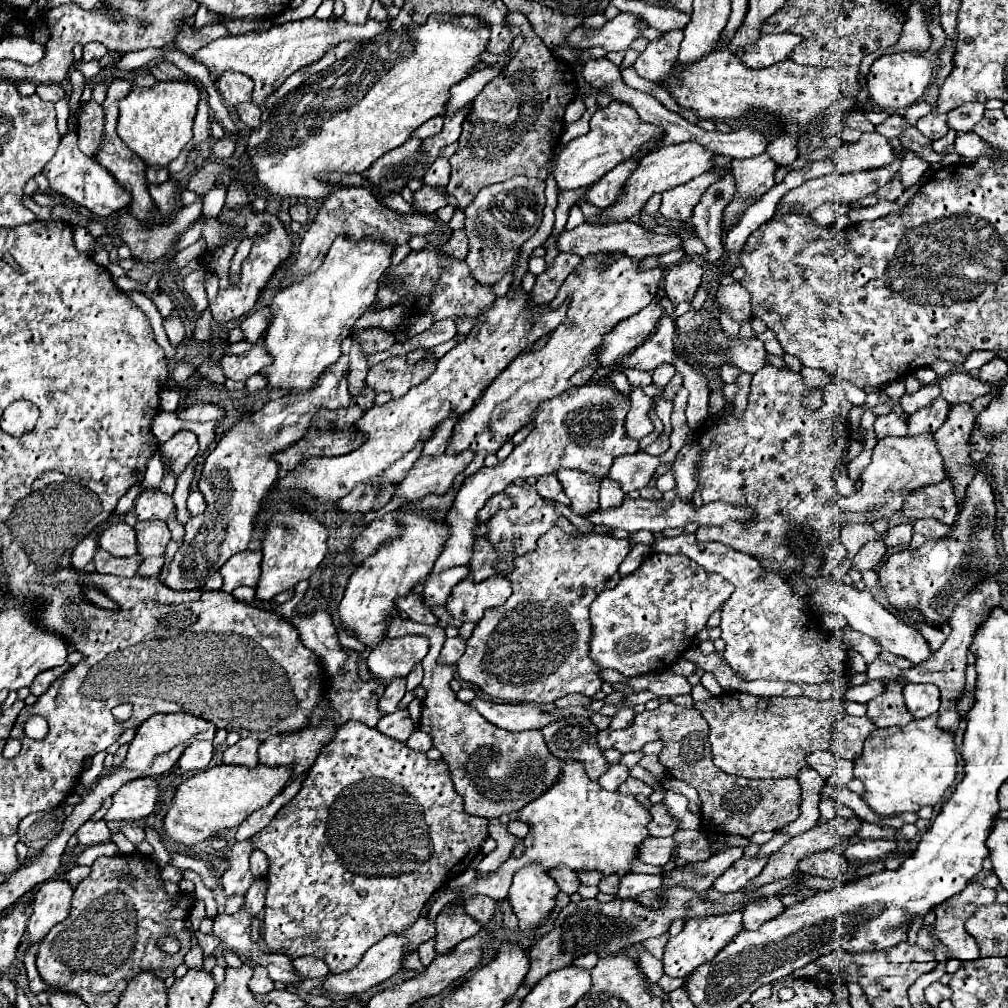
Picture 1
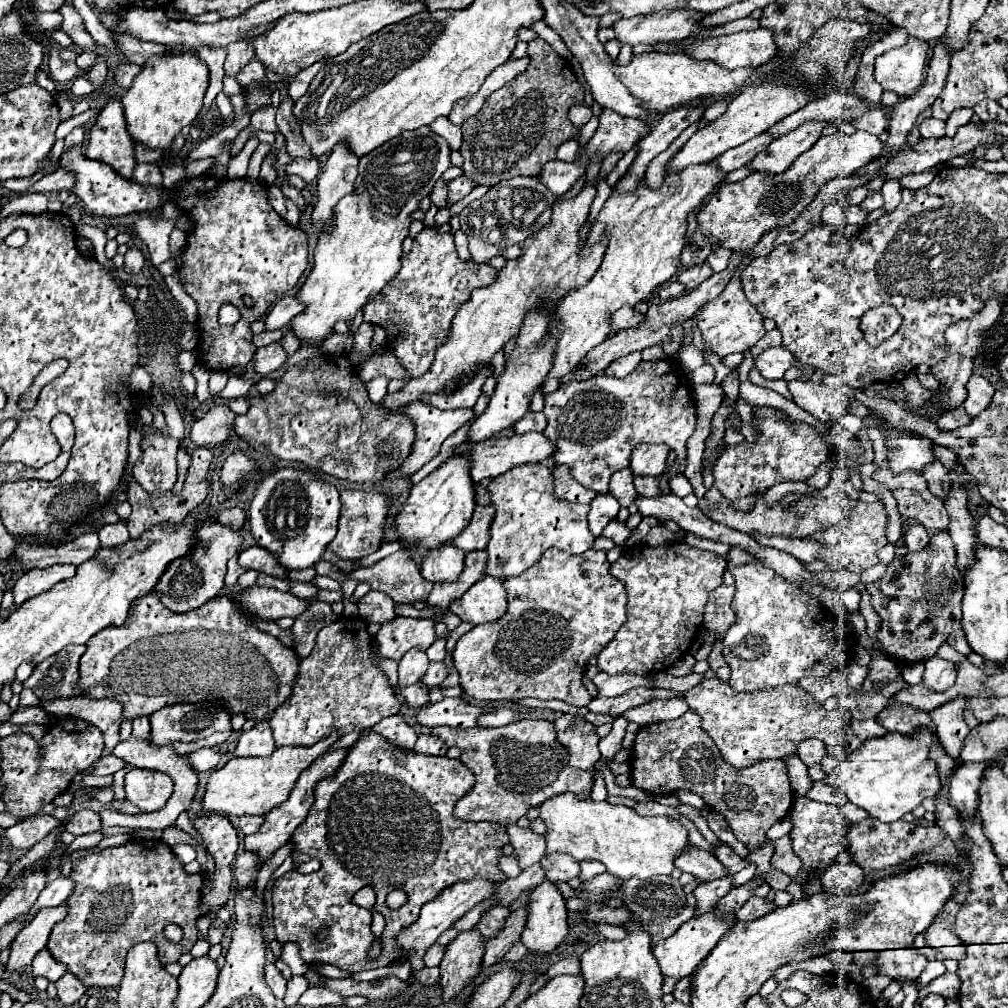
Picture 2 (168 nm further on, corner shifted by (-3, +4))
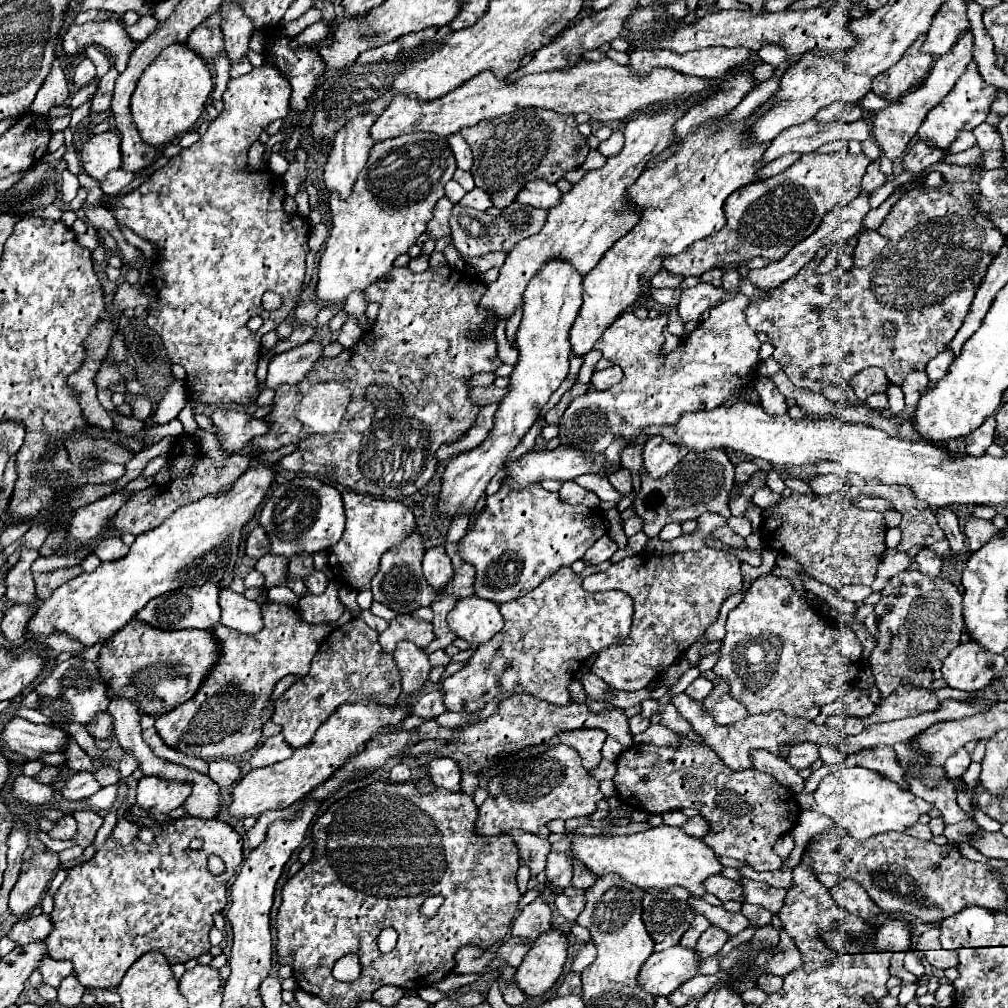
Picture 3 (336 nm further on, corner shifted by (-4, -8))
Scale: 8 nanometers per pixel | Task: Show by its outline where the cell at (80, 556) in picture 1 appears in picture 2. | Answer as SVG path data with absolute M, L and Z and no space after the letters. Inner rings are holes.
M56 564L56 566L48 566L48 568L32 568L26 574L22 574L18 578L18 582L12 588L14 594L14 606L20 606L22 602L26 602L28 598L34 598L38 594L42 594L44 590L48 590L50 586L54 586L60 580L68 580L76 574L76 566L72 564Z

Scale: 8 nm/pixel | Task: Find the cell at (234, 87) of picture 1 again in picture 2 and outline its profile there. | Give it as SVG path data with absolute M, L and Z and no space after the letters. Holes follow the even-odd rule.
M252 40L234 42L232 46L226 46L226 50L228 50L228 56L224 62L224 70L228 76L236 76L242 70L242 66L246 66L248 60L254 56Z

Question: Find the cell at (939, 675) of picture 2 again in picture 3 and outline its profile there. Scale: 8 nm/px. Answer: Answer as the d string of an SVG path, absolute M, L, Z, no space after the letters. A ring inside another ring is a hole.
M969 640L967 644L959 644L943 660L941 672L947 686L963 692L975 692L997 678L1005 666L1007 660L1003 654L985 654L977 642Z

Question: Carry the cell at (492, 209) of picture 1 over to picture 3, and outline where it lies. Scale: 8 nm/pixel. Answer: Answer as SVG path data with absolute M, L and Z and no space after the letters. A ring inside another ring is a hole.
M513 202L511 206L503 208L499 216L489 216L487 212L479 212L473 208L465 208L455 204L453 206L453 216L451 216L451 236L453 236L453 244L455 248L461 252L461 256L465 258L479 258L485 256L489 252L501 250L501 252L509 252L513 250L513 246L517 242L521 242L527 236L537 234L543 224L547 220L547 210L543 208L529 208L529 206L517 206L517 202Z

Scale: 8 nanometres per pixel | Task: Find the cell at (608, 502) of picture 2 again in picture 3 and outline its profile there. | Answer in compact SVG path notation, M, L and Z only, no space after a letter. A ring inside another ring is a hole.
M603 534L603 536L597 540L597 544L593 544L593 548L587 550L585 560L587 560L587 564L591 564L591 566L593 566L593 564L601 564L601 562L609 560L615 552L617 552L617 544L615 544L607 534Z

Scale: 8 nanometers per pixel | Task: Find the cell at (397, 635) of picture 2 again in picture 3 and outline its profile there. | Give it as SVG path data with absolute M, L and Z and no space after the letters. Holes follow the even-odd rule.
M409 614L409 616L397 616L395 620L391 620L389 628L379 634L379 644L385 654L393 654L397 644L403 640L415 642L415 646L419 648L427 648L429 642L433 642L433 638L435 638L435 632L431 622L417 620Z

